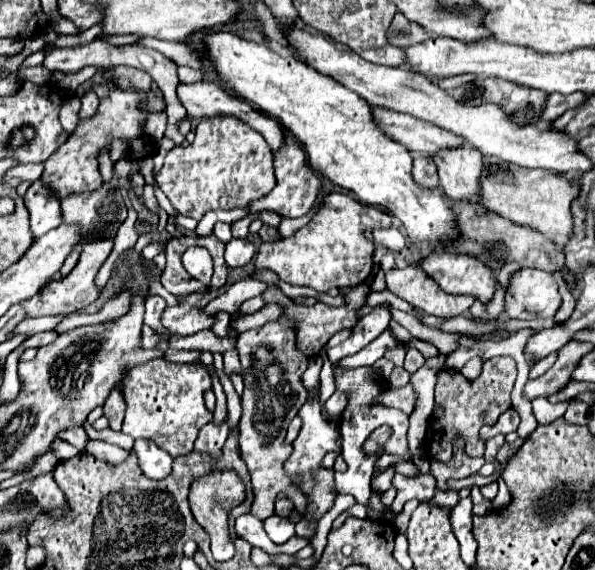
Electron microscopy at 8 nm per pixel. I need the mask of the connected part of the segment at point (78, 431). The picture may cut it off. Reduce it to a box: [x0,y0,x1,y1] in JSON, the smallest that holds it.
[57,427,89,451]

